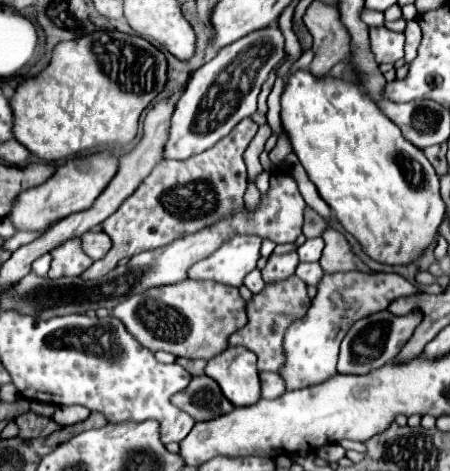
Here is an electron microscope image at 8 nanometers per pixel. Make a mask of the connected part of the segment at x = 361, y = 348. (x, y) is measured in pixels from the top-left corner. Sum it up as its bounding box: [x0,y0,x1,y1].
[338,311,420,375]

